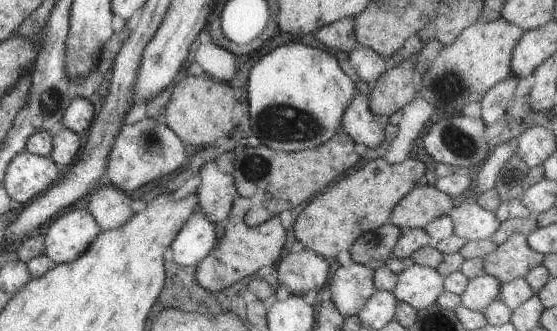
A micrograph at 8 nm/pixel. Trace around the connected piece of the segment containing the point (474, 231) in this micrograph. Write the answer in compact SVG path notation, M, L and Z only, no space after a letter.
M464 201L453 207L448 216L456 236L472 239L488 239L500 226L492 211L484 210L477 204Z

